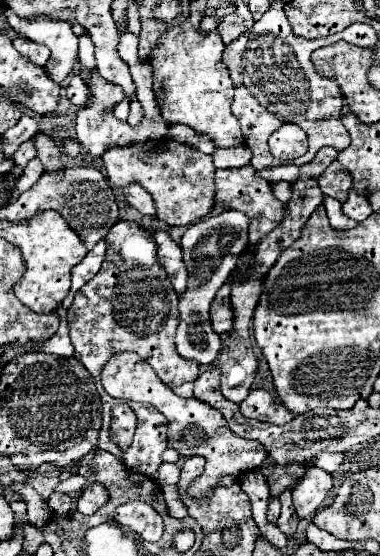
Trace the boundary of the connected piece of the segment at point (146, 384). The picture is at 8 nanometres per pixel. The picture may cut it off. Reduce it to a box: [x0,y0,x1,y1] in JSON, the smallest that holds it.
[101,352,267,500]

